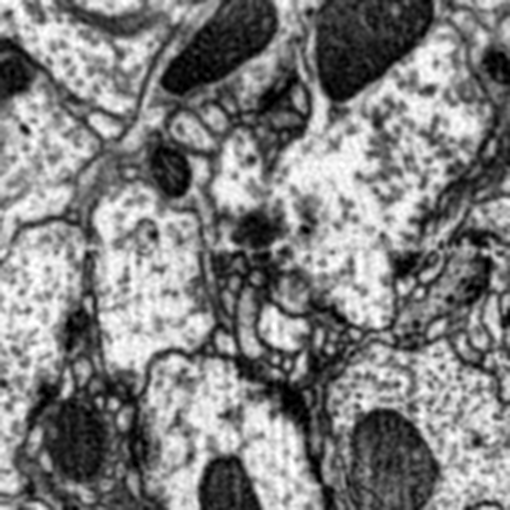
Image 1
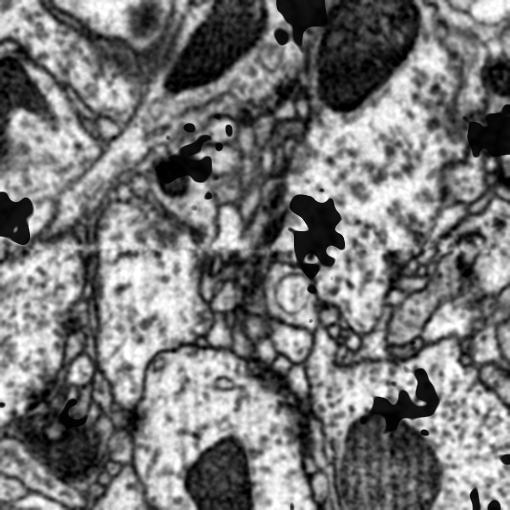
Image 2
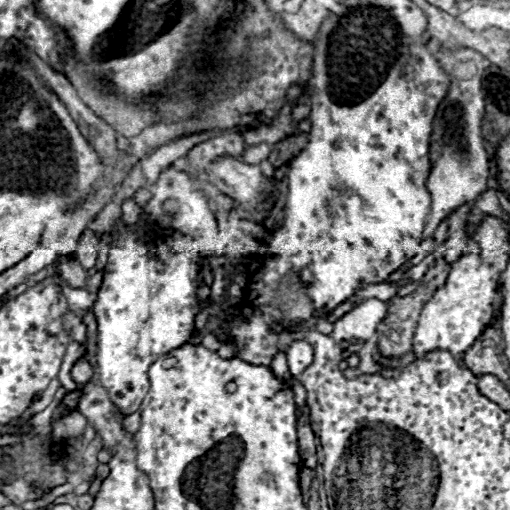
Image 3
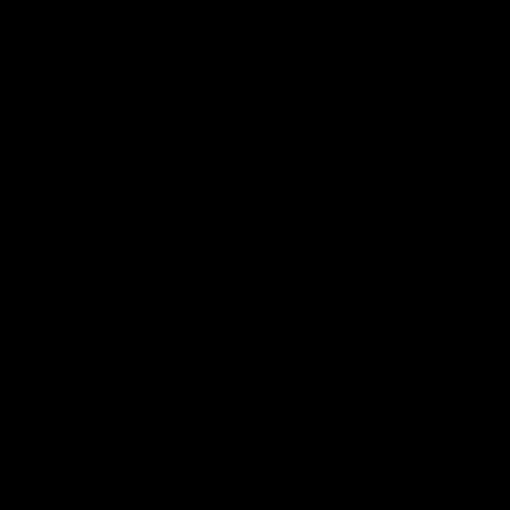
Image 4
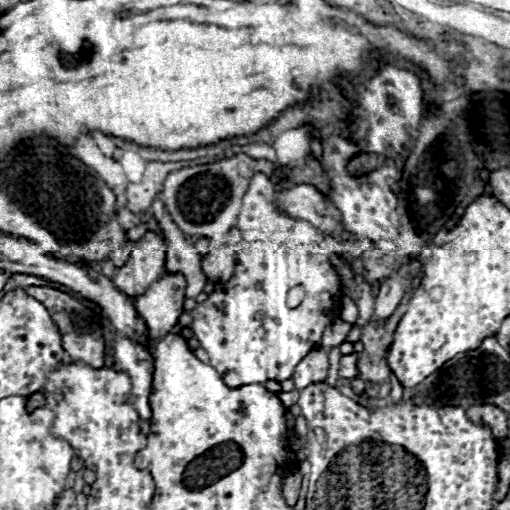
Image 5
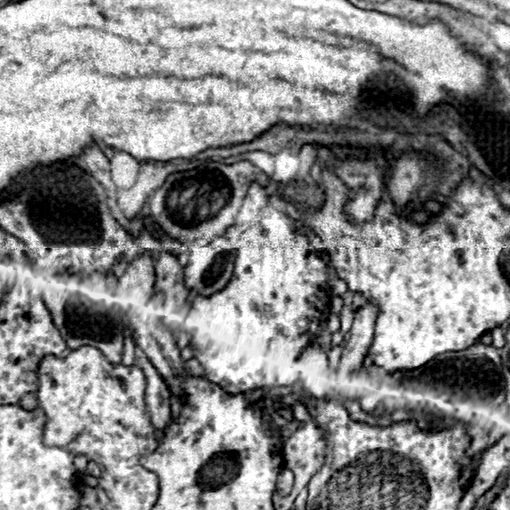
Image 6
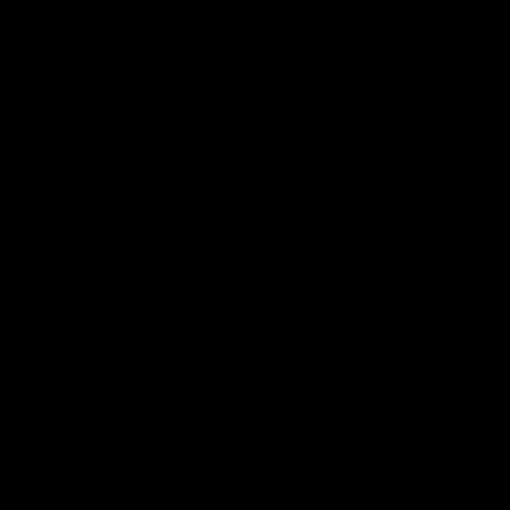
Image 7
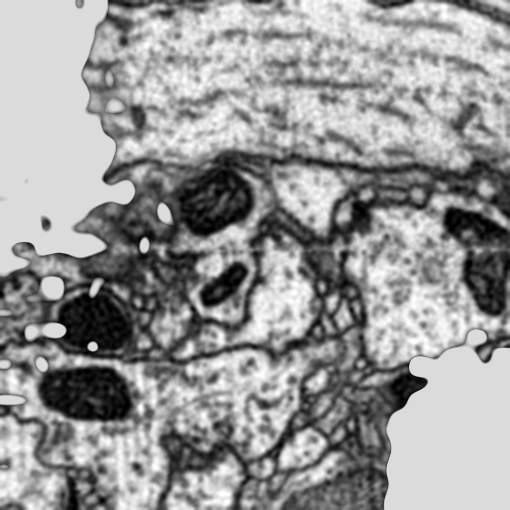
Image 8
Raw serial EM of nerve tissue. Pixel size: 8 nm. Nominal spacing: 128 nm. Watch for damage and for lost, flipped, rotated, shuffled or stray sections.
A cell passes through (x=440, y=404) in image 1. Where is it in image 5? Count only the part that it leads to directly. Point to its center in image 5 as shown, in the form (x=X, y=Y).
(x=402, y=477)

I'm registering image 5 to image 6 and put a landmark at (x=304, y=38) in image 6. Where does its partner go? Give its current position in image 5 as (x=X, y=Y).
(x=312, y=40)

